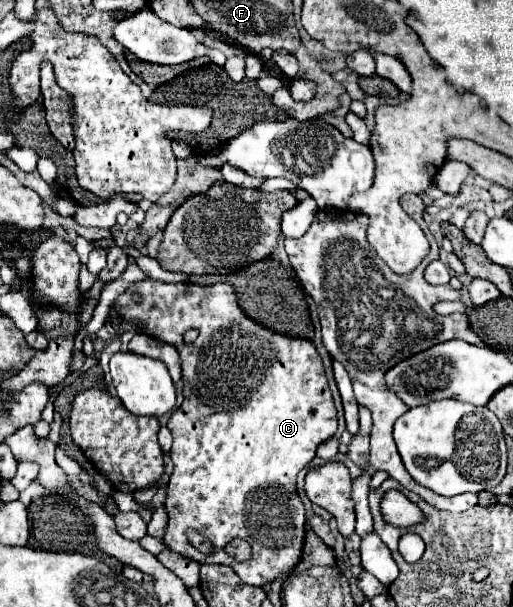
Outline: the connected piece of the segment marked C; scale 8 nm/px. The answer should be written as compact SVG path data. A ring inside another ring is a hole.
M146 278L130 284L126 292L114 300L110 316L130 320L136 324L138 332L150 334L166 344L174 344L182 362L184 402L166 424L174 436L170 450L174 472L170 476L164 502L170 516L164 544L198 564L230 566L242 582L250 586L262 586L264 582L274 582L282 574L292 572L302 556L306 522L306 510L296 492L296 476L314 460L316 448L338 430L332 392L314 342L266 330L252 318L246 318L238 306L236 290L228 282L198 286L190 282L166 284ZM136 292L142 294L142 304L132 300L132 294ZM190 328L198 328L200 336L192 344L186 344L182 334ZM186 528L200 530L204 538L212 540L216 552L198 552L188 542ZM234 538L242 538L250 544L250 560L238 562L224 552L224 546Z

